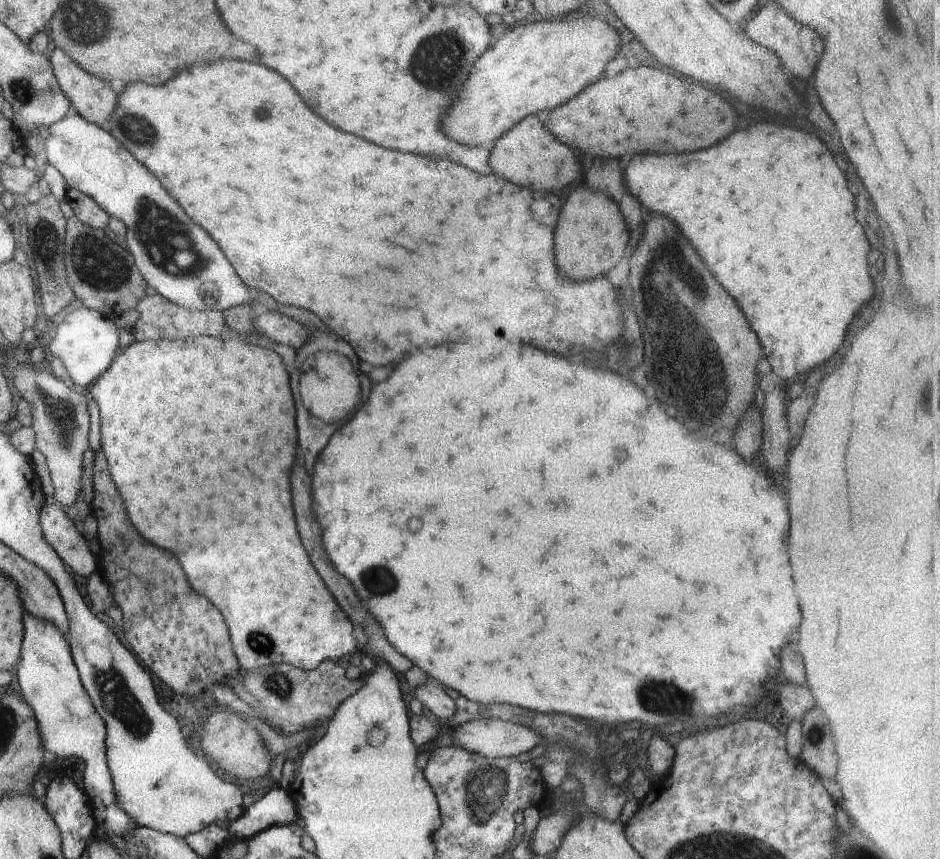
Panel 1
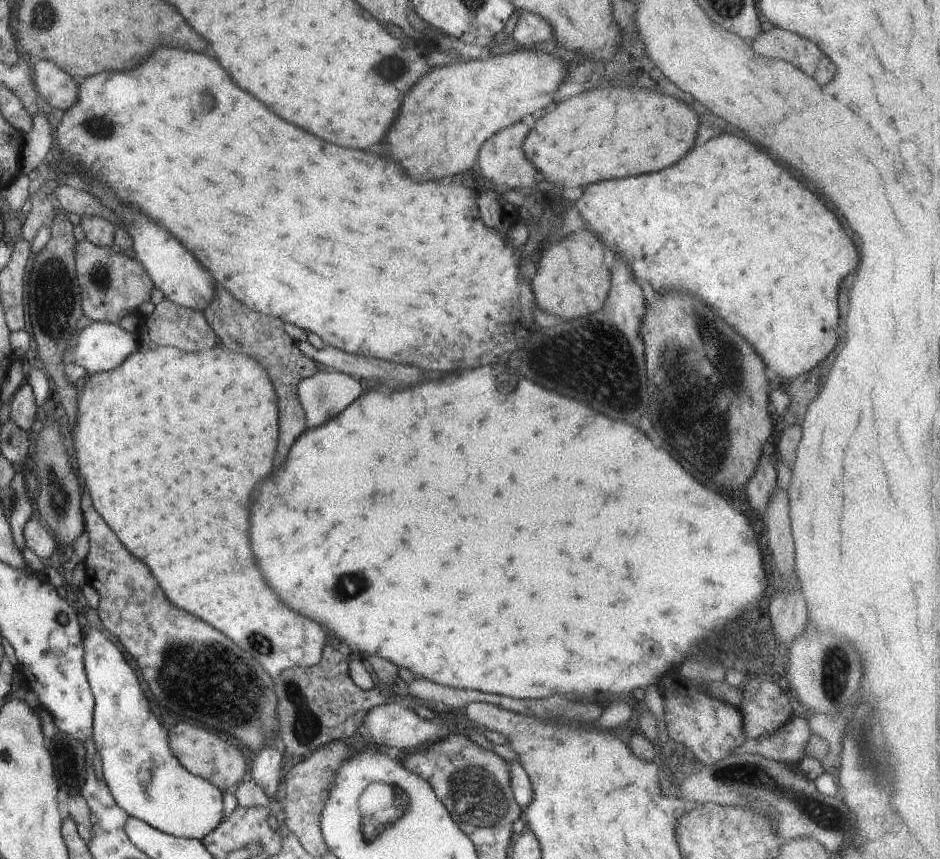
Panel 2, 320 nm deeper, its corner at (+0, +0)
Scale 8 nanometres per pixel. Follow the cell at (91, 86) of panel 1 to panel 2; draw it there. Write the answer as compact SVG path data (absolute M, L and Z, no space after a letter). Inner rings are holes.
M41 59L34 64L34 82L38 94L44 97L46 104L50 107L69 109L75 105L78 81L64 72L52 61Z

